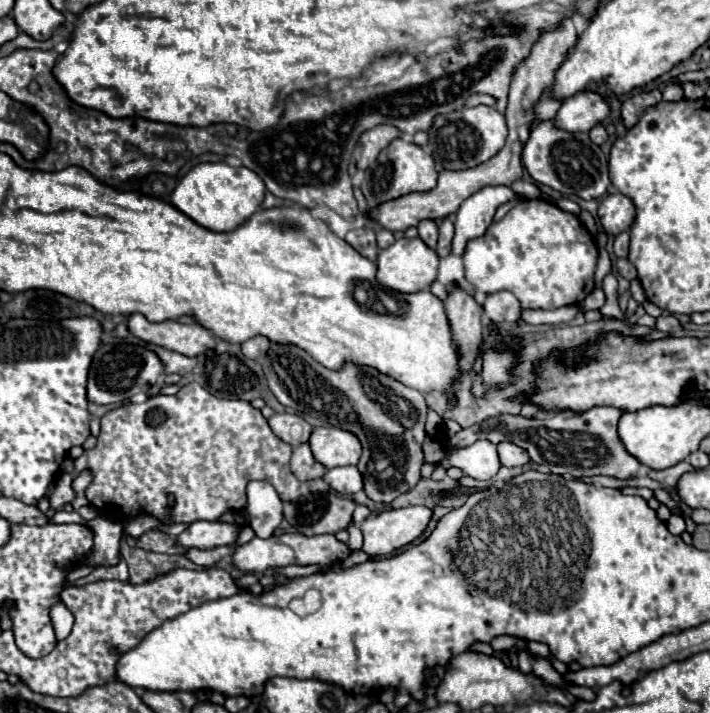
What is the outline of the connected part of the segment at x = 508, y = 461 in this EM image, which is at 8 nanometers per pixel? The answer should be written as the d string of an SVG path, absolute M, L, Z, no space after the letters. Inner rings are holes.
M499 442L497 452L499 452L499 460L503 466L525 466L531 460L523 448L519 448L511 442Z

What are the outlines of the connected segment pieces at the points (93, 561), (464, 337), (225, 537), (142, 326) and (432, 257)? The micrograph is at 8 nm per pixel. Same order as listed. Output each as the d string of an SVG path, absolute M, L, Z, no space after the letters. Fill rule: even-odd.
M97 516L87 526L93 532L93 548L77 564L85 564L85 566L93 566L93 568L117 566L121 560L119 544L121 544L123 526L119 528L117 520L111 520L105 516Z
M455 284L445 302L445 312L457 350L457 368L465 376L471 372L483 340L483 308L469 292Z
M221 520L215 522L193 522L181 536L177 536L179 546L183 548L215 548L235 544L239 538L239 528L235 524L227 524Z
M131 314L127 318L127 328L133 336L145 342L159 344L185 356L197 356L201 352L215 348L213 334L197 322L191 324L183 324L177 320L149 322L143 314Z
M401 238L401 240L395 240L395 244L391 244L389 248L379 250L377 280L381 286L389 290L411 294L411 292L429 288L437 280L437 268L439 268L439 256L435 250L427 248L427 244L423 244L423 240L419 238L413 238L413 240Z

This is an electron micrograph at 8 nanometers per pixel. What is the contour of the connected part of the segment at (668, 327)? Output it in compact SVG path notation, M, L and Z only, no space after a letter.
M669 314L669 316L659 316L659 318L657 318L656 329L659 331L670 333L677 327L680 327L680 323L673 314Z

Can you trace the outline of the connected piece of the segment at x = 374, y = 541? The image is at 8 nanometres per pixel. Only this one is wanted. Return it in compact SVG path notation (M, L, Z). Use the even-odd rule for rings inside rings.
M407 506L365 518L361 524L361 550L371 558L391 554L393 550L419 538L431 520L431 514L431 508L427 506Z

